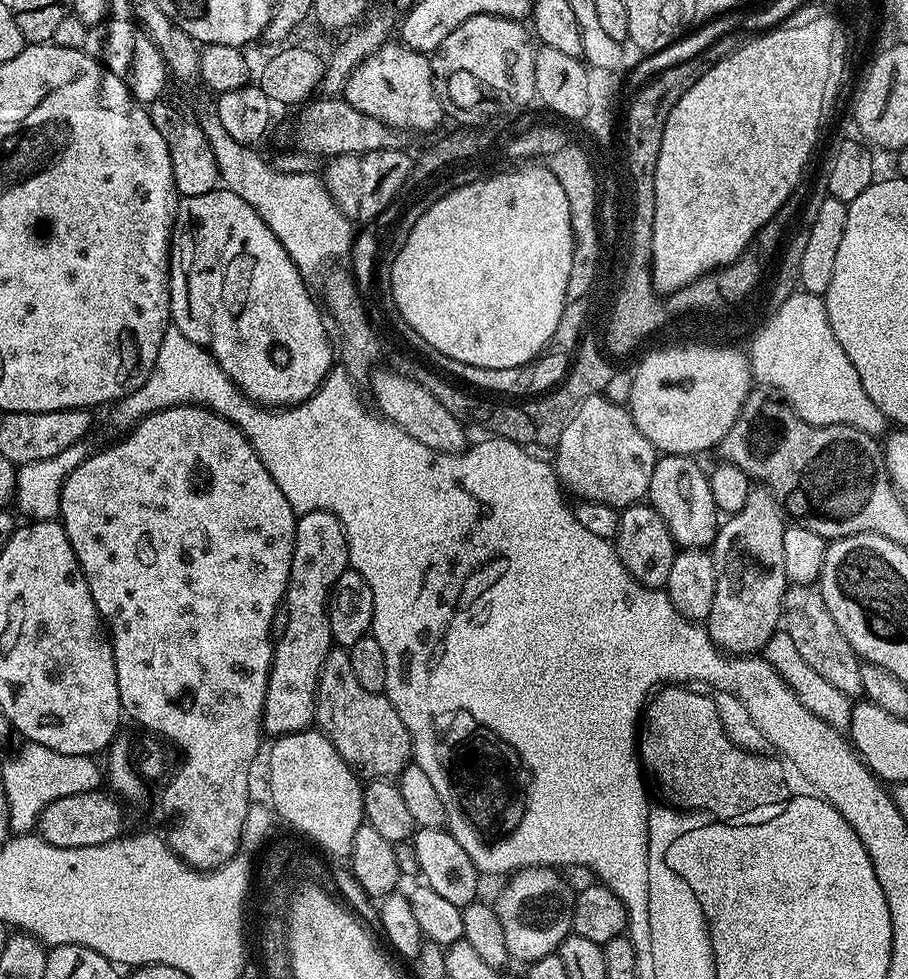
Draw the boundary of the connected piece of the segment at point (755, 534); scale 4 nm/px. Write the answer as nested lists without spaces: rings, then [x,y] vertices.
[[[763,486],[753,487],[746,498],[742,510],[731,513],[728,520],[716,530],[716,541],[711,546],[714,562],[714,606],[706,627],[716,647],[725,654],[756,654],[764,649],[768,639],[781,627],[784,611],[784,594],[790,585],[786,578],[786,566],[782,566],[782,534],[786,527],[784,516],[780,513],[781,505],[775,496]]]

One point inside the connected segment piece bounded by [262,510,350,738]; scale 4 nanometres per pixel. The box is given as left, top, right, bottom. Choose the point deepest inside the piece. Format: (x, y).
(320, 549)

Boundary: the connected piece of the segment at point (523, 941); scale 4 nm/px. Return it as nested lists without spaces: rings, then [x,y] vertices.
[[[541,866],[538,868],[520,868],[507,877],[504,889],[494,899],[494,907],[503,933],[506,936],[506,946],[513,961],[531,962],[538,958],[546,958],[546,954],[557,951],[560,943],[572,932],[572,919],[576,905],[576,893],[566,883],[563,875],[555,867]]]

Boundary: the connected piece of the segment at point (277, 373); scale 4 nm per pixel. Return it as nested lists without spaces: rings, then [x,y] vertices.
[[[223,186],[214,192],[179,197],[168,278],[171,323],[190,342],[198,342],[198,346],[205,348],[253,404],[262,404],[269,410],[303,404],[333,371],[332,344],[324,329],[325,317],[308,284],[282,242],[278,242],[274,230],[258,218],[250,202]]]

